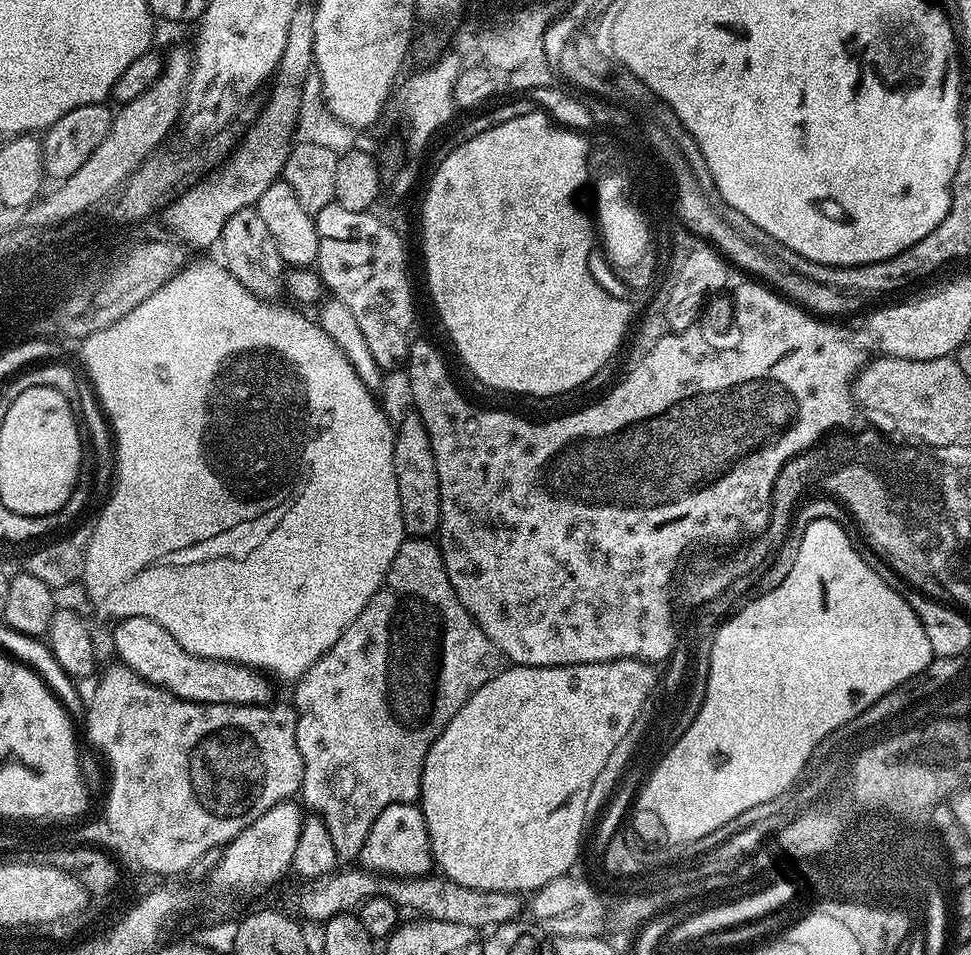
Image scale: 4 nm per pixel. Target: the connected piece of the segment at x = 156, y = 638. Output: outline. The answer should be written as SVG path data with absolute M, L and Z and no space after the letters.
M131 616L119 621L112 628L112 633L116 647L115 659L119 663L126 665L136 676L141 676L147 684L164 688L178 698L203 704L258 704L261 706L267 705L273 699L271 679L257 674L244 664L202 658L190 654L190 650L182 650L182 646L174 642L172 635L150 618Z

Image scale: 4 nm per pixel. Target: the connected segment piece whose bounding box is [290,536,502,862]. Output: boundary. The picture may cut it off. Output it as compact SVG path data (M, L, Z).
M423 536L405 538L402 546L398 546L398 554L394 554L394 562L390 562L390 570L382 586L378 586L374 598L370 598L362 614L358 614L358 618L350 622L350 626L340 635L338 642L334 642L334 646L330 646L330 650L326 650L326 654L322 654L322 658L318 658L318 662L314 662L314 666L310 666L310 670L306 670L306 674L302 674L300 679L295 681L296 693L290 697L296 709L298 754L302 754L304 767L298 796L305 809L320 816L322 822L326 822L326 831L330 834L334 850L341 861L352 862L359 857L362 842L366 842L366 834L370 834L370 826L374 826L374 818L378 818L378 814L382 814L386 806L416 804L419 801L422 770L430 746L442 734L442 730L446 730L450 718L454 718L454 714L462 710L468 699L479 688L486 686L486 682L490 682L490 678L497 676L501 670L502 657L498 646L494 646L494 642L486 638L484 631L476 625L472 615L462 606L458 594L454 594L454 586L450 586L439 543L435 539Z

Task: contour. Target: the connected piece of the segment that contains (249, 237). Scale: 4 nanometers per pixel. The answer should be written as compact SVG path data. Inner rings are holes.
M255 206L238 210L235 214L230 214L230 218L226 218L218 241L219 248L224 255L224 269L258 299L272 302L277 299L279 292L285 291L286 265L278 254L278 246L274 246L274 238L270 238L266 221L262 219L262 214L258 214Z

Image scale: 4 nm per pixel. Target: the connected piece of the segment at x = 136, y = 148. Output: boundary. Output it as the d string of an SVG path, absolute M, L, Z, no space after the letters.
M176 48L172 53L164 56L164 69L160 76L146 90L146 94L138 94L134 102L123 105L113 115L110 134L102 138L102 143L70 178L59 181L56 189L47 196L41 195L36 203L31 205L31 223L37 226L44 224L63 225L77 218L83 217L89 210L95 209L102 200L111 196L120 188L124 180L139 166L148 155L163 145L171 134L176 119L181 119L184 111L184 95L188 89L188 79L192 73L193 53L184 48Z

